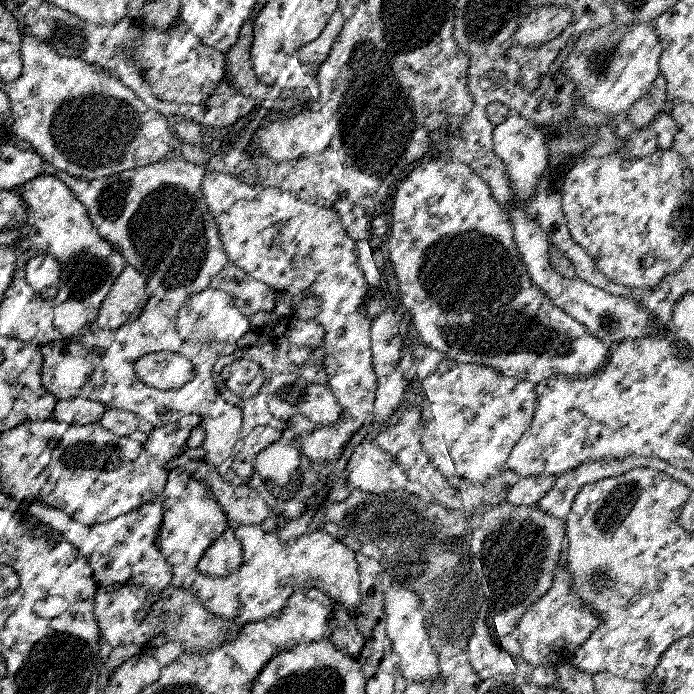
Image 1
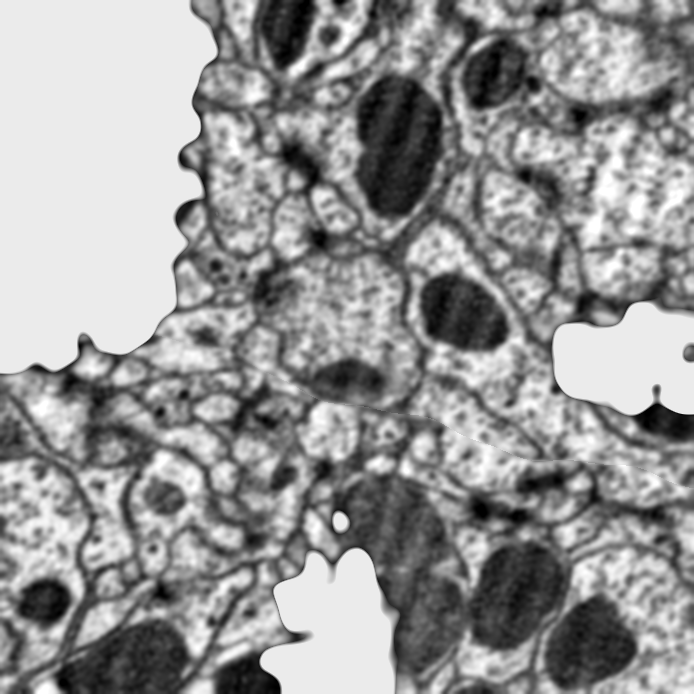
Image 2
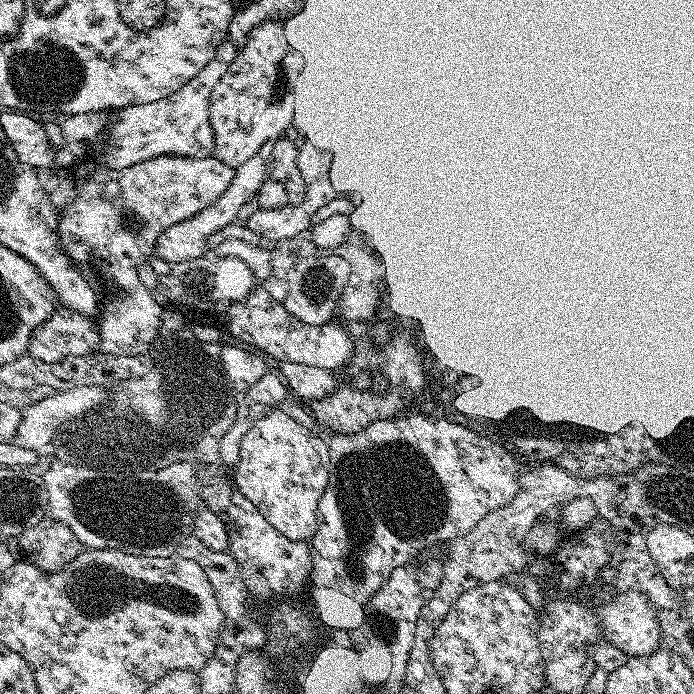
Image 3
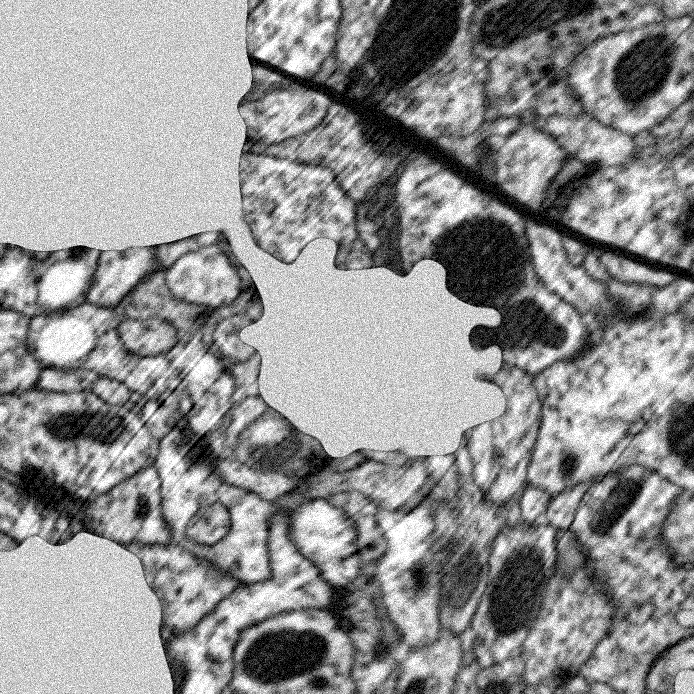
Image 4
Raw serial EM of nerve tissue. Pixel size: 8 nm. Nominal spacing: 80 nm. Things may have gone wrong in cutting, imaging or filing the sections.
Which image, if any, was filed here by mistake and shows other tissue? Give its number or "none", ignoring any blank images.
none

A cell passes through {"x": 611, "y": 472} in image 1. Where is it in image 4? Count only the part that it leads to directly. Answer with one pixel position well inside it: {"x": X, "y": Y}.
{"x": 560, "y": 510}

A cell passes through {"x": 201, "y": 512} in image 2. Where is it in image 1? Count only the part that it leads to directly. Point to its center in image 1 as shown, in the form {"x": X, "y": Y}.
{"x": 192, "y": 521}

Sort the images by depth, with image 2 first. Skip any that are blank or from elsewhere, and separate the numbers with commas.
2, 3, 1, 4

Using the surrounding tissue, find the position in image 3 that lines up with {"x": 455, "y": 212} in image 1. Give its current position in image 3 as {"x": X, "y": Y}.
{"x": 465, "y": 486}

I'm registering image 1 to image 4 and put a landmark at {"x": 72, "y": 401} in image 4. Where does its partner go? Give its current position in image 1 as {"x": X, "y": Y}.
{"x": 81, "y": 432}

